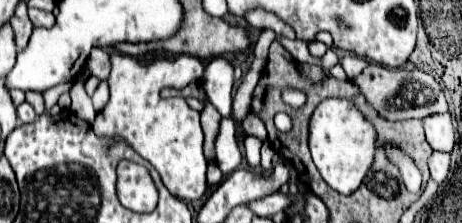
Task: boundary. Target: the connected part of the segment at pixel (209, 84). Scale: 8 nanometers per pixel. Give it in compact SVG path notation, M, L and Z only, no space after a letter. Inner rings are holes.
M215 57L205 69L203 91L207 93L207 101L215 105L223 117L231 117L233 83L233 63L227 57Z

